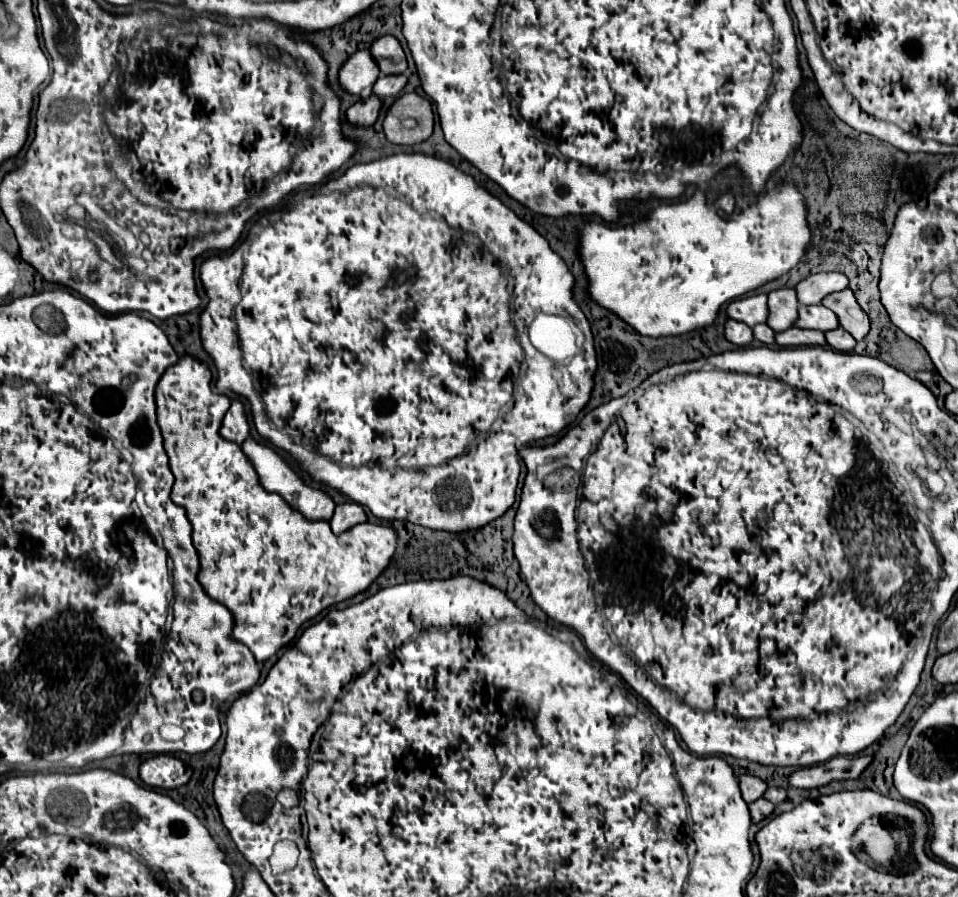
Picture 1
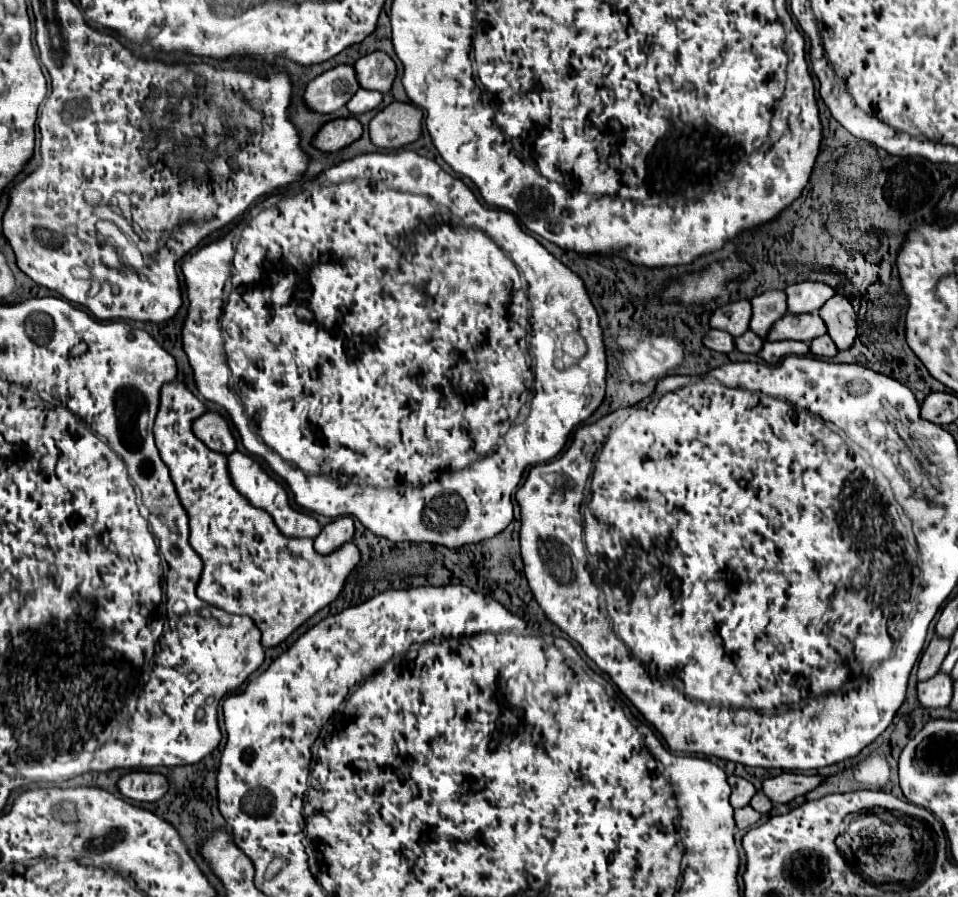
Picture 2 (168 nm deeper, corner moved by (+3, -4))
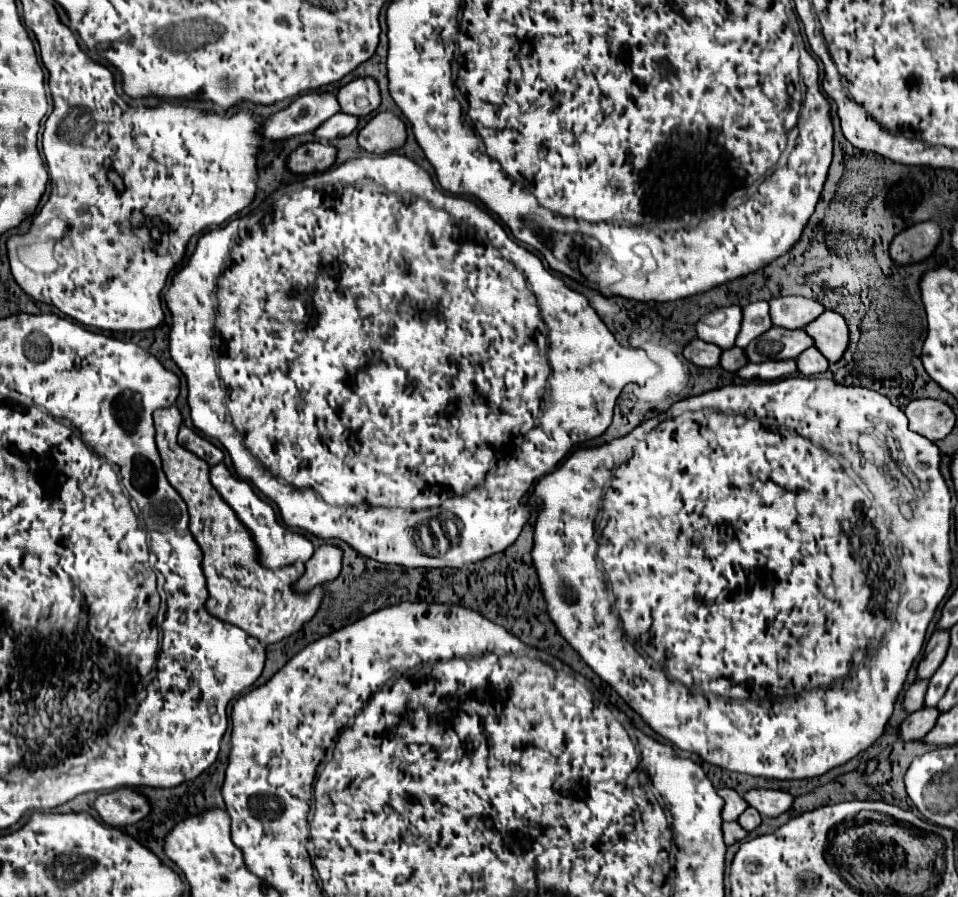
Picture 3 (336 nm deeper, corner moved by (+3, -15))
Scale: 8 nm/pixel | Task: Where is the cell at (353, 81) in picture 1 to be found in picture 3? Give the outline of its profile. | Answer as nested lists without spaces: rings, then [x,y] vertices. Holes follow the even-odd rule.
[[[310,91],[300,95],[290,107],[270,115],[264,125],[262,133],[266,139],[288,139],[294,135],[314,133],[326,119],[340,111],[336,93],[318,93]]]

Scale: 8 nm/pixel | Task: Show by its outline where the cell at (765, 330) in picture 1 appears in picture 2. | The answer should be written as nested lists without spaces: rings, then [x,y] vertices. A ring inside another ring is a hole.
[[[748,330],[742,336],[734,338],[734,344],[736,344],[736,350],[740,350],[744,354],[758,354],[762,344],[764,344],[764,340],[760,336],[754,336],[754,332]]]

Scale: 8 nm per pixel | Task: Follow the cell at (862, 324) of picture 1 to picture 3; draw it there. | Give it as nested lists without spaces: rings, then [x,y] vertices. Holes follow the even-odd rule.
[[[824,311],[814,323],[806,327],[806,333],[814,339],[814,345],[830,363],[840,361],[850,341],[846,319],[836,311]]]

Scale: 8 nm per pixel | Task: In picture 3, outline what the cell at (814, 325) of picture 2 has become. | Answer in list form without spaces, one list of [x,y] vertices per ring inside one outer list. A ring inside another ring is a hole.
[[[774,325],[746,347],[746,355],[750,363],[762,363],[766,359],[796,359],[812,345],[814,341],[804,329],[784,329]]]

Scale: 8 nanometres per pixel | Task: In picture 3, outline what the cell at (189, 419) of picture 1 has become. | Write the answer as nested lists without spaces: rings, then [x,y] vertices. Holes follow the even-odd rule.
[[[176,405],[158,409],[154,413],[154,423],[156,445],[162,457],[164,473],[170,485],[188,505],[190,531],[204,553],[202,569],[208,585],[206,609],[214,617],[242,627],[264,645],[278,643],[300,631],[300,627],[308,623],[318,611],[328,585],[318,585],[308,593],[298,593],[292,585],[302,577],[304,563],[292,563],[280,569],[268,569],[260,565],[260,553],[250,531],[244,527],[244,523],[238,521],[234,509],[224,503],[224,499],[210,483],[210,467],[206,465],[206,461],[198,459],[198,455],[190,455],[190,451],[186,451],[186,447],[176,441],[182,425],[180,409]]]

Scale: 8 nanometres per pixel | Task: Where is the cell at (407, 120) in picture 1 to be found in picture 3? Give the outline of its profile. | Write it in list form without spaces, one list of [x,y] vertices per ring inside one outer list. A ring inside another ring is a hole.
[[[378,113],[360,129],[358,143],[374,155],[400,149],[406,143],[406,123],[394,113]]]

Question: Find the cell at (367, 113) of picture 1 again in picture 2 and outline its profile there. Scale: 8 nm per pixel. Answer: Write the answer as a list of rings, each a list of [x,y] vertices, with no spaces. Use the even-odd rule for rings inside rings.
[[[336,118],[326,122],[312,138],[312,146],[320,152],[336,152],[354,140],[358,140],[362,134],[362,124],[354,118]]]

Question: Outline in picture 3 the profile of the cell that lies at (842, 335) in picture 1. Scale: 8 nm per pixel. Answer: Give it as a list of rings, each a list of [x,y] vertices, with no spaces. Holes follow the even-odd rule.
[[[808,347],[802,355],[798,355],[798,371],[806,377],[814,377],[814,375],[820,375],[828,369],[828,359],[818,353],[816,347]]]

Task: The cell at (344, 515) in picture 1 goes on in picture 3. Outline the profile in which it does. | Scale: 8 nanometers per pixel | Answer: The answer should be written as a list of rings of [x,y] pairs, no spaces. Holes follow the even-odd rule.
[[[324,543],[306,561],[306,573],[298,579],[298,591],[310,591],[320,583],[330,583],[338,577],[342,565],[342,549],[338,545]]]

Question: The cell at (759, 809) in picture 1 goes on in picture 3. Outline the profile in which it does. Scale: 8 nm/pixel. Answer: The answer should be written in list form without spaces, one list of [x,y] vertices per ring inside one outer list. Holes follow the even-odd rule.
[[[736,821],[724,823],[722,827],[724,827],[724,839],[726,839],[726,845],[734,845],[734,843],[738,843],[738,841],[742,841],[742,839],[748,837],[748,831],[746,831],[740,823],[736,823]]]

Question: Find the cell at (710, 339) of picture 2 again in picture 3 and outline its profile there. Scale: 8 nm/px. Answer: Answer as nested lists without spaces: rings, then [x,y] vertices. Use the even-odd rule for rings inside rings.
[[[694,339],[684,349],[684,357],[698,367],[716,367],[720,355],[722,355],[722,349],[718,345],[706,343],[702,339]]]

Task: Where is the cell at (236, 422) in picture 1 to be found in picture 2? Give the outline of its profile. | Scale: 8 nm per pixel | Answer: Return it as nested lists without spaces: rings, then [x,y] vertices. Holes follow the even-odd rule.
[[[206,412],[198,416],[192,422],[192,432],[214,452],[230,454],[236,450],[236,440],[232,436],[232,430],[218,412]]]

